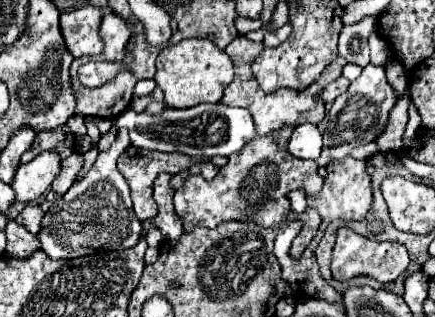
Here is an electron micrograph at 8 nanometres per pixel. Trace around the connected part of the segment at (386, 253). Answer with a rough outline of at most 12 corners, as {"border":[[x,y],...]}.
{"border":[[340,229],[332,277],[372,275],[390,283],[408,267],[396,241]]}

